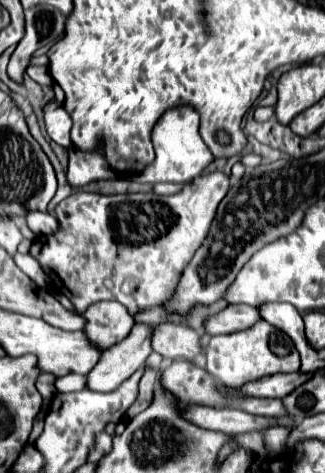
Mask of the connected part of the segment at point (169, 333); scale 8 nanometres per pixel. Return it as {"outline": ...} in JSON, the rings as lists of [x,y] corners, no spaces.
{"outline":[[[164,322],[154,326],[152,350],[168,360],[174,360],[178,356],[192,360],[202,350],[202,336],[192,328]]]}

